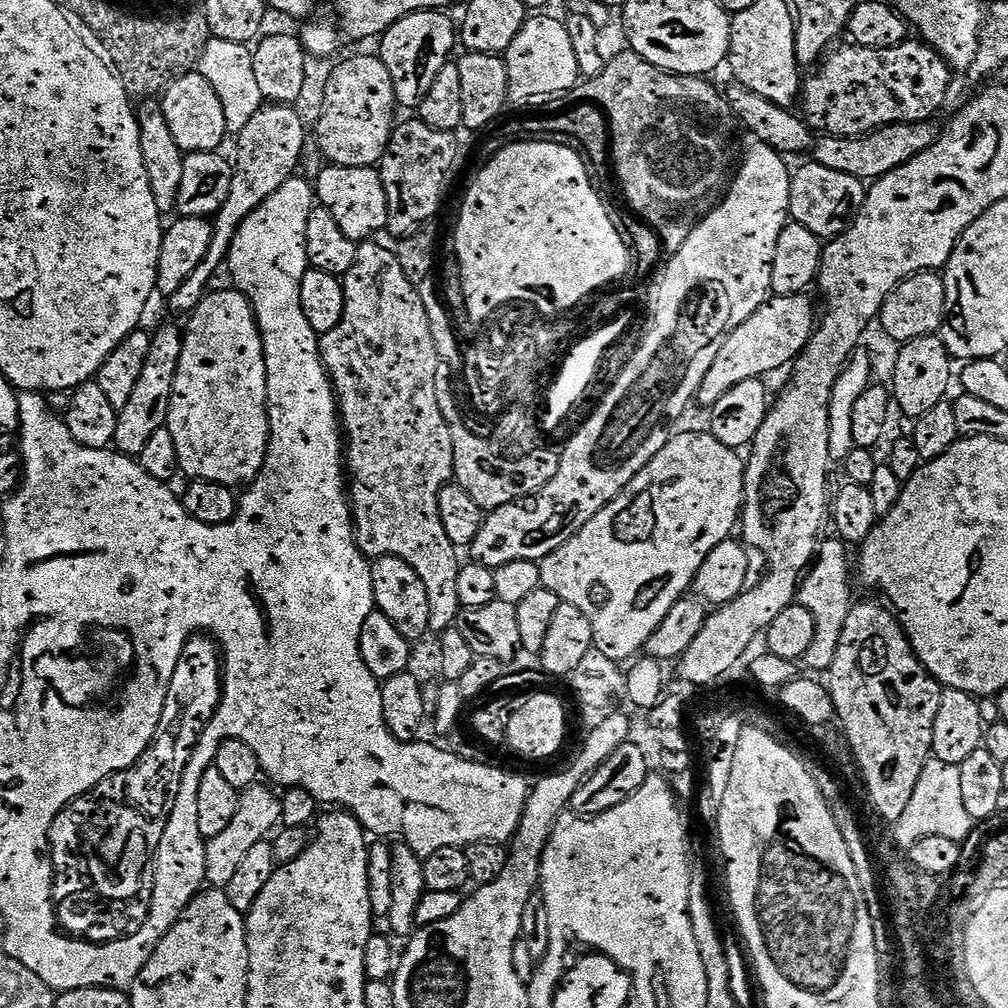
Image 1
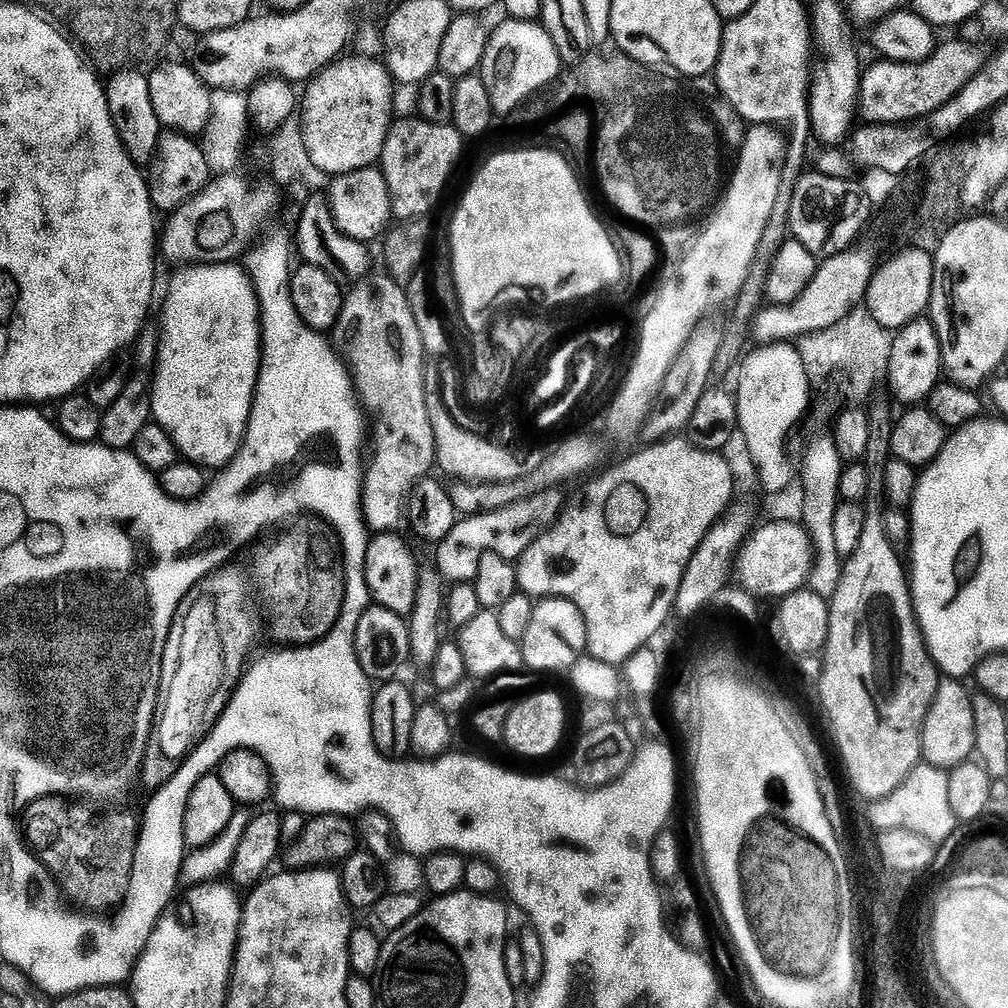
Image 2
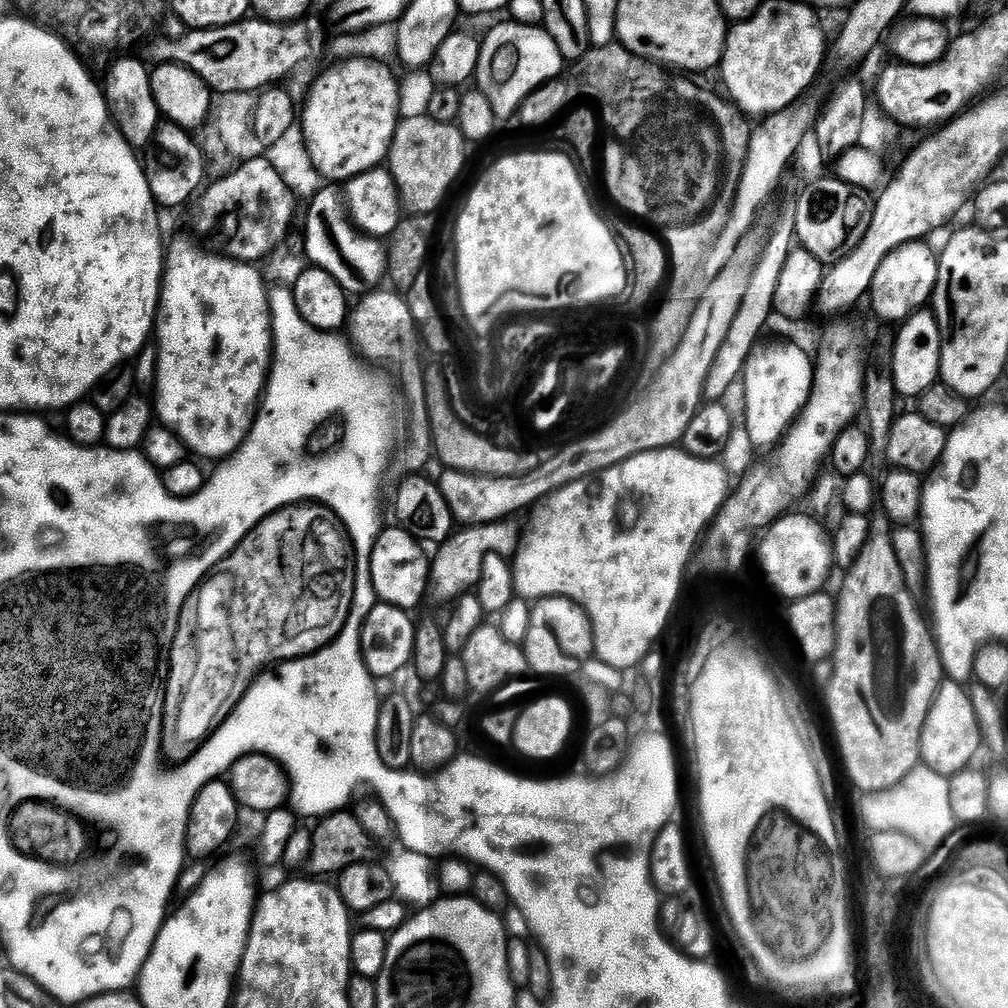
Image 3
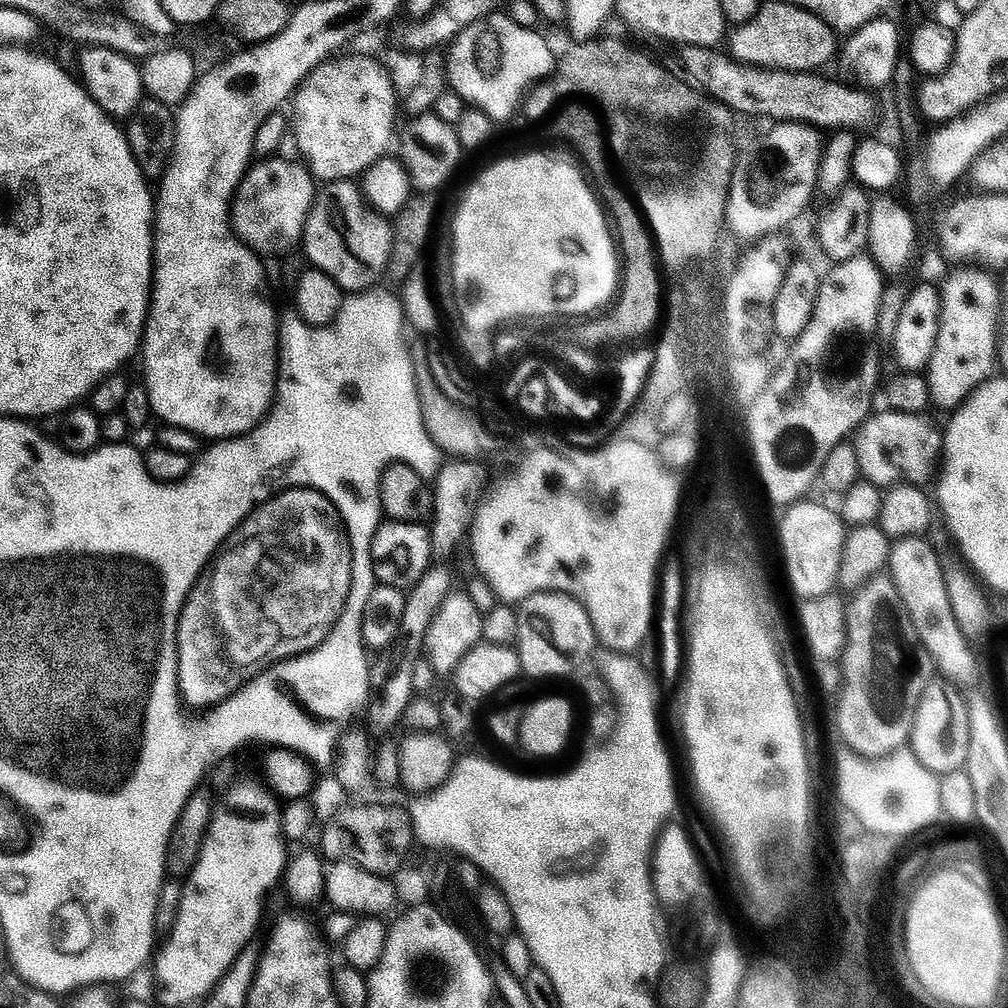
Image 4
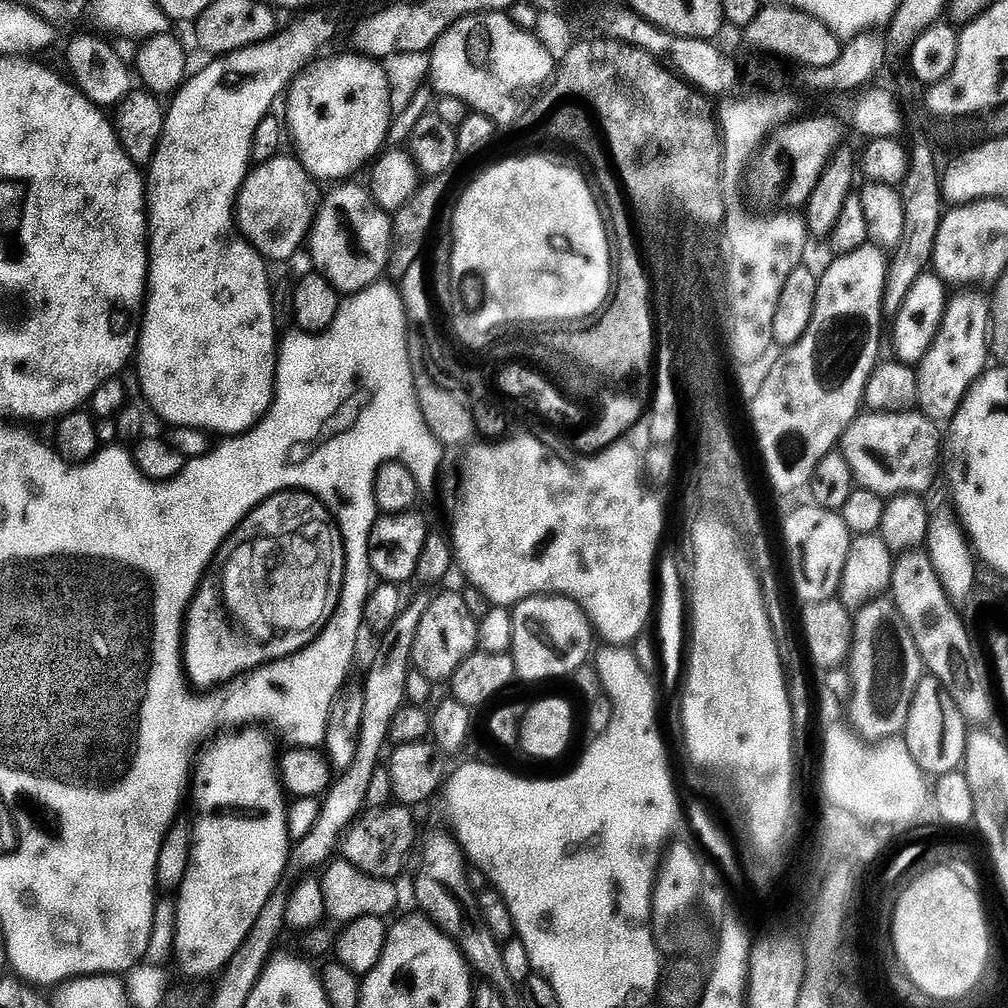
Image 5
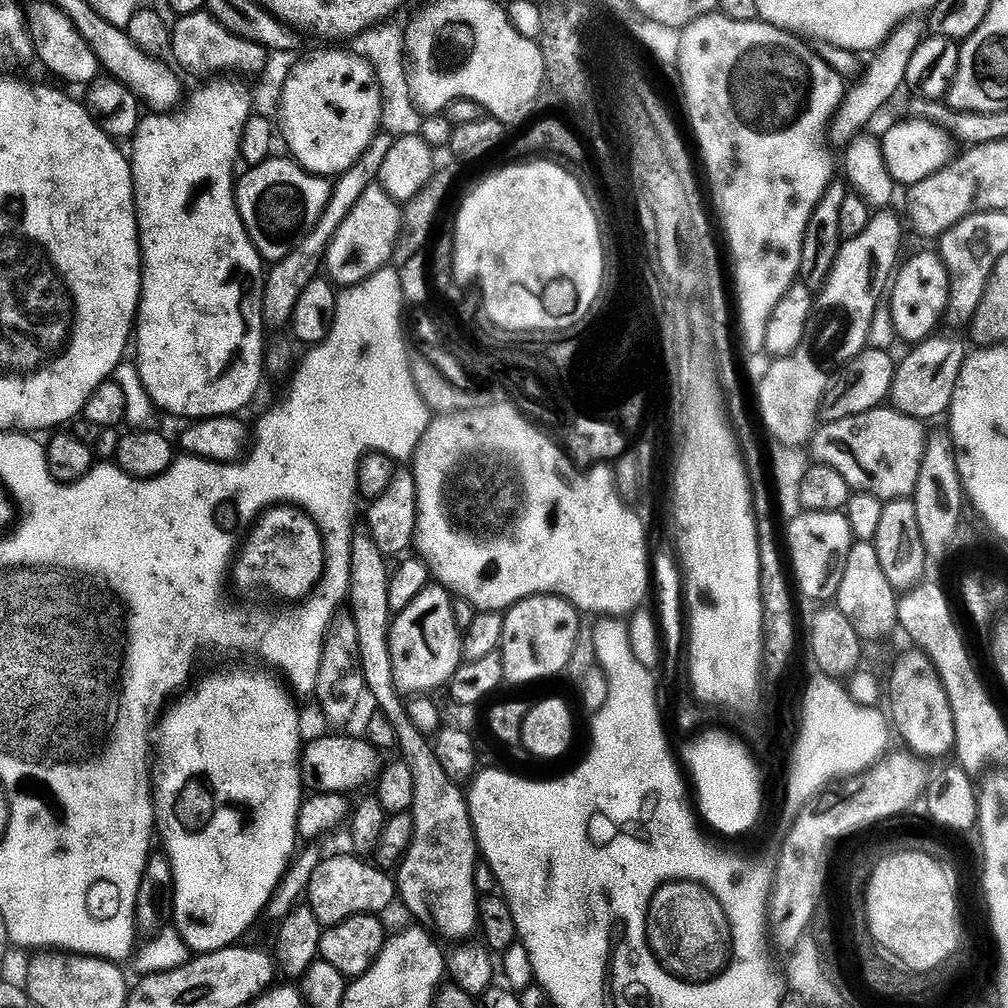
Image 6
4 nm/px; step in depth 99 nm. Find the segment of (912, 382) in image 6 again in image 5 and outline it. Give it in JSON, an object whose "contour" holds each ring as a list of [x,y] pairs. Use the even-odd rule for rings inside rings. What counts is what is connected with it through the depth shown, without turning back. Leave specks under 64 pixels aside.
{"contour":[[[964,290],[961,296],[956,296],[947,301],[944,310],[944,321],[940,323],[940,332],[928,348],[926,355],[920,359],[916,373],[916,399],[918,408],[923,415],[937,422],[951,421],[956,415],[960,404],[967,396],[973,384],[984,375],[990,364],[990,304],[978,296],[977,291]]]}

